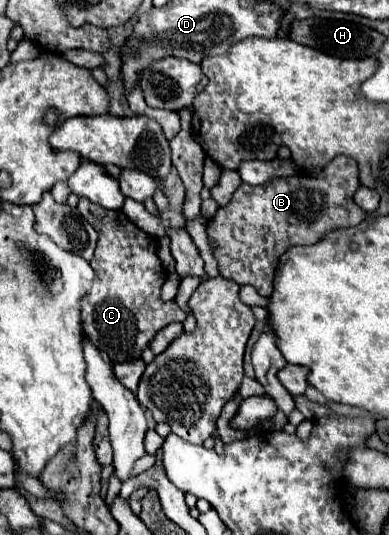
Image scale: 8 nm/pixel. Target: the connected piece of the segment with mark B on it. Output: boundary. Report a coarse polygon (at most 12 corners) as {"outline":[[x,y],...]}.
{"outline":[[358,166],[246,182],[208,222],[220,276],[272,294],[280,256],[356,226]]}

